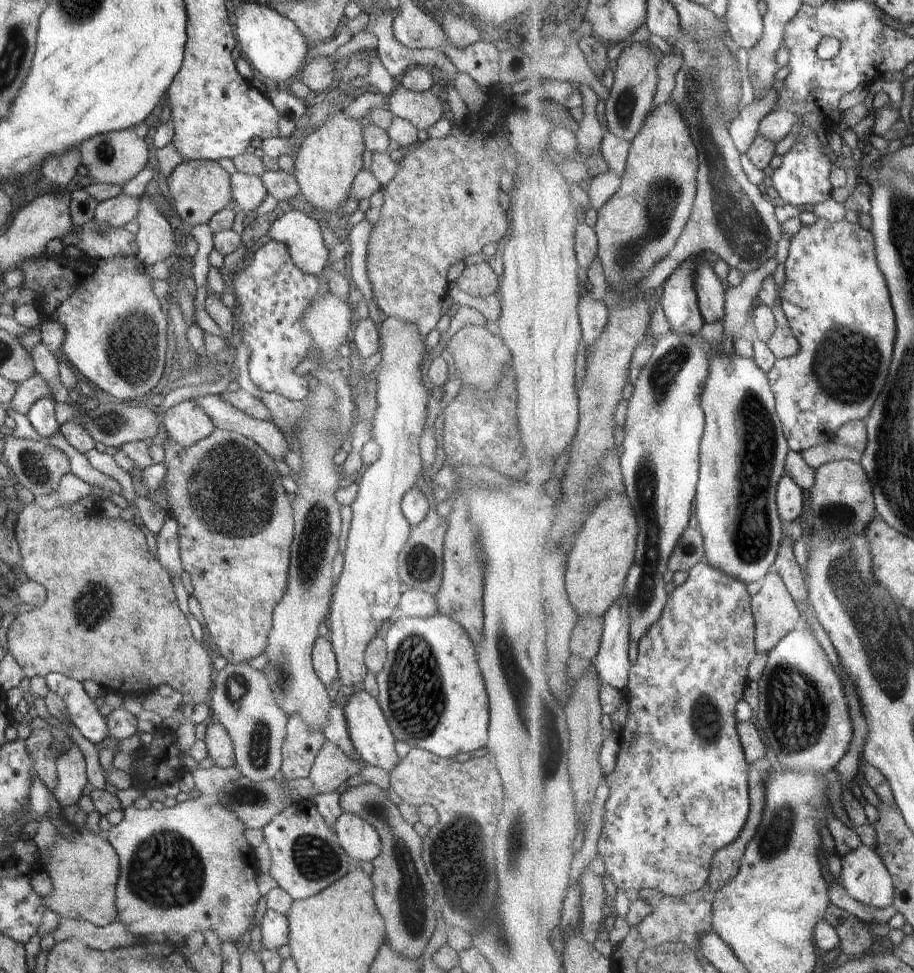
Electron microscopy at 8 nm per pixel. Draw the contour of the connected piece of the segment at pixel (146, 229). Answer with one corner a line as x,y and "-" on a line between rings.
149,194
142,196
138,206
140,210
136,222
139,230
135,240
139,262
149,267
158,262
176,259
174,231
168,220
158,212
153,198

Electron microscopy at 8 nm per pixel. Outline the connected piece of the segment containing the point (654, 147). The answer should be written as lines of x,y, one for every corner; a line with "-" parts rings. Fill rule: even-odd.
670,100
664,106
654,109
644,130
633,141
620,192
605,205
597,206
599,220
595,229
600,241
599,258
605,269
607,286
622,298
619,306
626,308
632,304
630,292
648,274
652,274
652,270
676,248
695,208
700,164
699,148
696,146
691,125
688,124
682,108
678,108
678,104

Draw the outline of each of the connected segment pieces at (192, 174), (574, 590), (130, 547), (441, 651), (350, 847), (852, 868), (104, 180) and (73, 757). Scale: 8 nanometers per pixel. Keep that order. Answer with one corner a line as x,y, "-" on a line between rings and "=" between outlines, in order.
214,160
182,161
166,178
166,183
179,218
191,227
208,224
208,221
217,212
225,209
231,200
230,174
=
614,492
593,508
576,536
567,568
570,600
580,616
592,614
603,618
625,594
628,575
636,562
639,528
639,517
627,492
=
33,503
21,508
15,525
16,544
22,556
22,570
32,582
41,584
47,592
47,598
44,604
35,607
33,610
25,613
19,613
10,624
7,634
7,642
10,654
22,668
28,678
32,676
48,676
52,673
60,673
68,678
78,682
98,682
100,686
108,692
120,693
122,696
128,693
140,694
145,691
156,690
160,684
168,684
175,691
182,694
190,694
191,702
204,703
209,702
210,692
213,686
215,671
212,665
212,659
208,655
205,644
201,644
194,639
187,616
185,616
176,604
176,595
172,585
171,576
168,571
157,561
157,558
150,553
144,533
134,521
123,520
120,517
102,518
98,510
93,509
87,514
74,513
69,508
54,508
54,510
43,512
38,504
=
438,613
430,618
402,615
395,622
389,623
385,631
383,639
388,658
382,670
375,675
378,685
376,702
382,708
394,738
406,742
411,748
424,748
444,758
453,758
460,752
474,752
486,747
490,702
478,666
475,644
472,646
466,630
449,616
=
342,813
334,824
342,848
356,862
374,860
381,855
382,843
378,832
357,814
=
861,845
842,858
840,880
849,894
864,906
886,908
894,905
896,884
876,846
=
133,128
92,136
79,145
79,150
82,164
88,168
90,176
100,184
123,187
148,164
146,142
136,134
=
74,745
55,762
56,778
53,794
61,807
77,804
83,796
82,789
88,784
87,766
83,752

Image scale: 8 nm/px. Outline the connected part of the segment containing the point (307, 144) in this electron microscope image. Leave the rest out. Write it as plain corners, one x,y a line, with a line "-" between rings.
343,111
326,118
322,126
312,130
300,144
295,161
295,174
302,196
316,210
323,211
335,220
348,199
355,176
363,169
365,142
363,123
354,118
346,118

